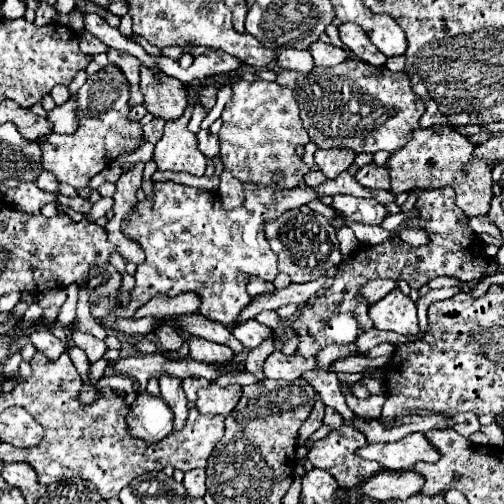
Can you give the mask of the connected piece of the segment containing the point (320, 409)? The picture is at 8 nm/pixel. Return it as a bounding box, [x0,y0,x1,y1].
[298,400,324,446]

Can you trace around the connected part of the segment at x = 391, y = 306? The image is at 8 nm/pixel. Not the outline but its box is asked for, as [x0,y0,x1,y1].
[370,288,418,334]

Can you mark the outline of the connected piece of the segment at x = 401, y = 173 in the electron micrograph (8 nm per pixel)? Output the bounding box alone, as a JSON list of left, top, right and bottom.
[386,126,492,216]

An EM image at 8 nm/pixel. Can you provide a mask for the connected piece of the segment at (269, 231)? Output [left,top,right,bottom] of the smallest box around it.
[264,208,342,282]

